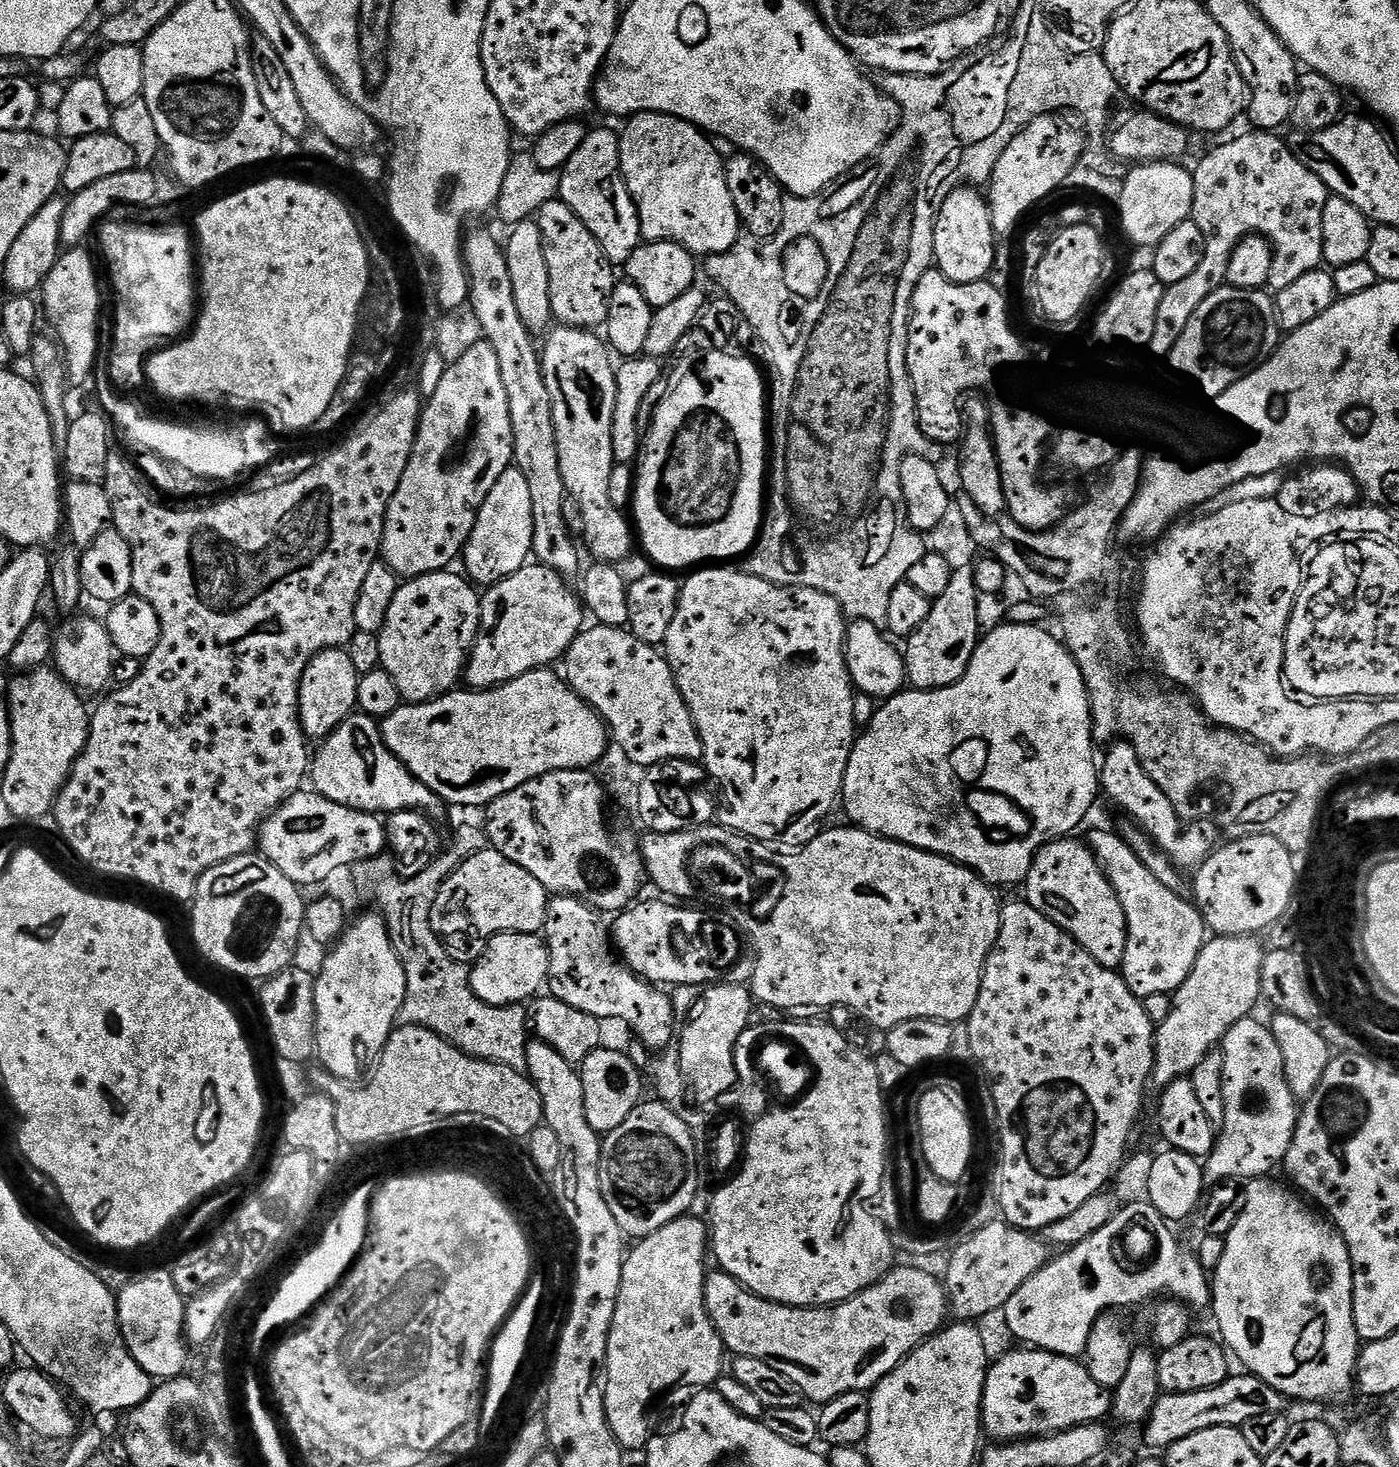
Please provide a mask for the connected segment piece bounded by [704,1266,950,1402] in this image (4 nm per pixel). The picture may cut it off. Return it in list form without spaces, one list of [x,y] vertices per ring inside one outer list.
[[[899,1266],[893,1267],[888,1275],[882,1277],[878,1283],[871,1284],[864,1292],[859,1292],[858,1295],[845,1300],[843,1304],[834,1304],[826,1308],[791,1308],[788,1304],[775,1304],[773,1300],[764,1300],[760,1296],[755,1296],[753,1292],[749,1292],[744,1285],[739,1284],[728,1272],[723,1270],[715,1271],[709,1271],[704,1277],[704,1301],[706,1302],[706,1310],[722,1338],[725,1349],[733,1357],[749,1356],[750,1358],[758,1358],[769,1362],[782,1362],[783,1367],[788,1371],[788,1376],[796,1385],[802,1386],[804,1395],[809,1401],[820,1400],[819,1402],[827,1402],[838,1398],[842,1394],[850,1394],[851,1392],[867,1393],[875,1388],[876,1383],[882,1378],[886,1378],[886,1374],[893,1372],[918,1345],[923,1344],[929,1336],[935,1336],[941,1328],[945,1327],[946,1321],[950,1316],[948,1293],[943,1283],[937,1277],[926,1274],[922,1270],[912,1270]]]

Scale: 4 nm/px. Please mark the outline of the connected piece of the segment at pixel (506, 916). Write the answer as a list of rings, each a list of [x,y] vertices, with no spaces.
[[[473,851],[444,881],[430,914],[434,934],[444,943],[450,958],[466,965],[484,953],[492,936],[503,932],[539,933],[548,913],[550,893],[534,874],[526,874],[522,866],[498,851],[484,851]]]

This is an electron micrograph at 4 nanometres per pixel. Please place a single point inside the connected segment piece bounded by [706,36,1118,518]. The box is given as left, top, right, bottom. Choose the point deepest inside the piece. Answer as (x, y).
(868, 243)

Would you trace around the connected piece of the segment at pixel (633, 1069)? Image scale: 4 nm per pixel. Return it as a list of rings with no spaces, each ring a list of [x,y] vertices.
[[[601,1046],[579,1065],[578,1071],[582,1078],[582,1094],[586,1098],[586,1122],[596,1132],[607,1134],[613,1132],[642,1102],[640,1096],[644,1092],[644,1080],[641,1069],[636,1067],[627,1051]]]

